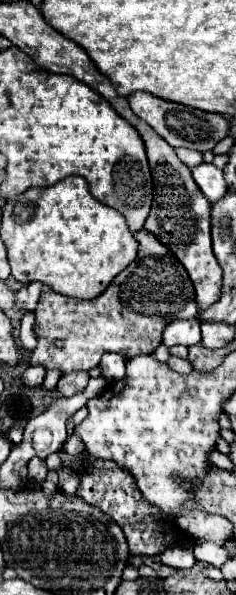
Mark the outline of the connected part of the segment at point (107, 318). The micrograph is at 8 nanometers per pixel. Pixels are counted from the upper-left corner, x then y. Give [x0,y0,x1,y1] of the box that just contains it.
[28,230,198,374]

